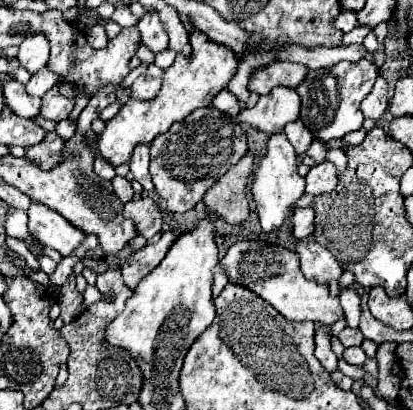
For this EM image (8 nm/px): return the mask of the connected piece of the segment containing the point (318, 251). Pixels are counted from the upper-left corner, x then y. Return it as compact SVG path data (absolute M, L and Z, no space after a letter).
M298 241L298 257L302 273L316 283L328 285L332 279L338 281L342 277L342 267L336 257L316 241Z

